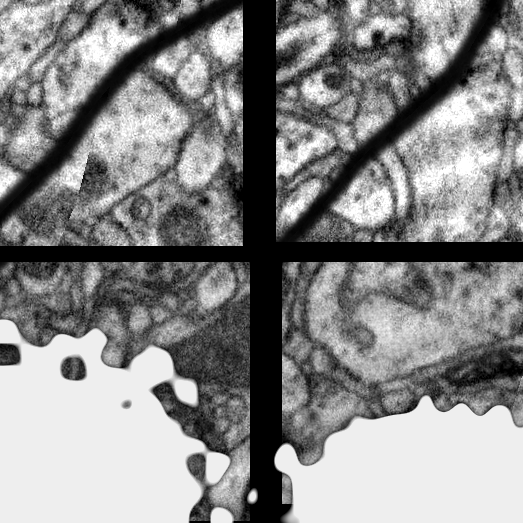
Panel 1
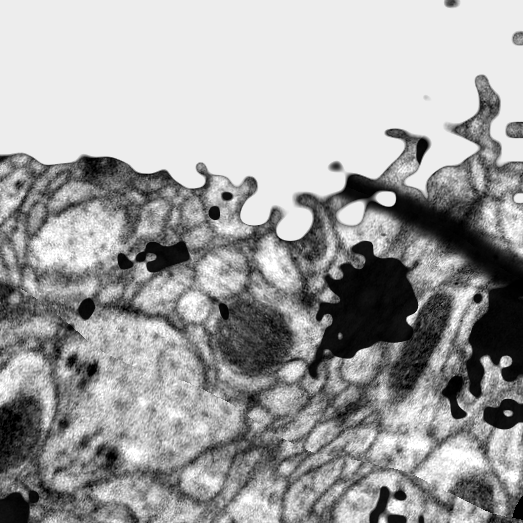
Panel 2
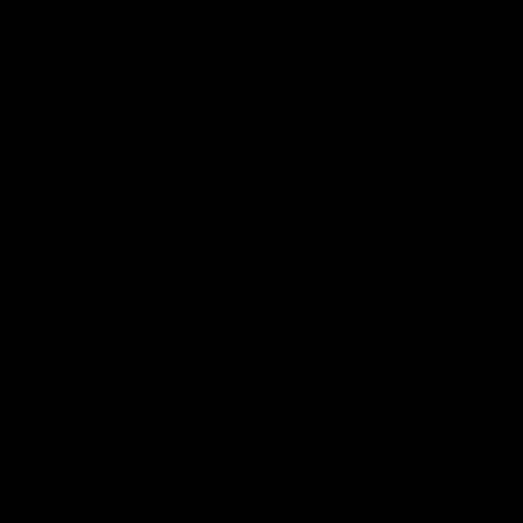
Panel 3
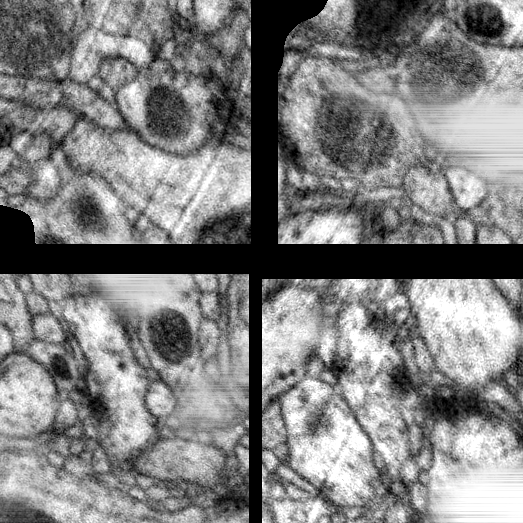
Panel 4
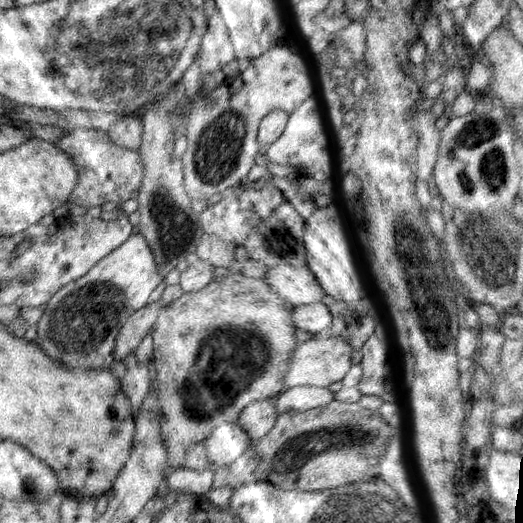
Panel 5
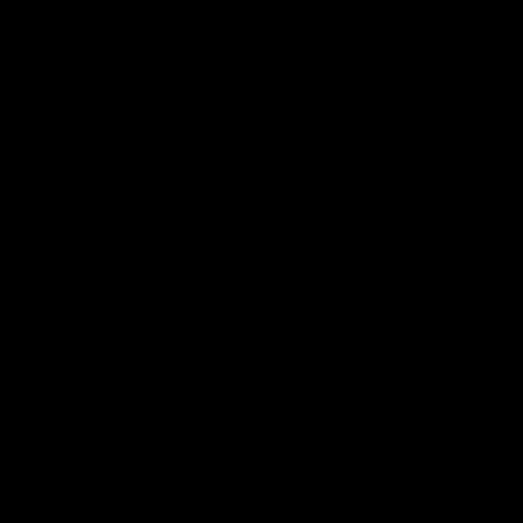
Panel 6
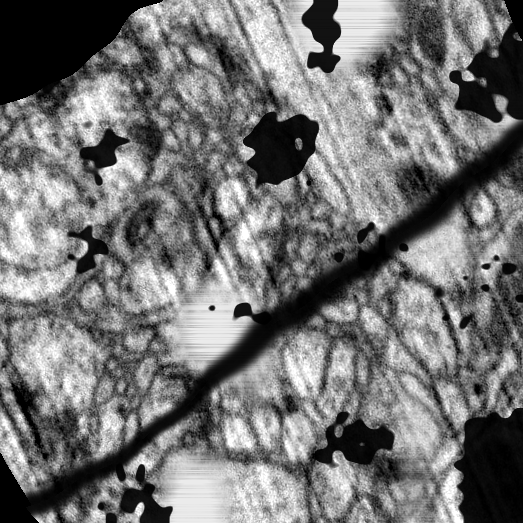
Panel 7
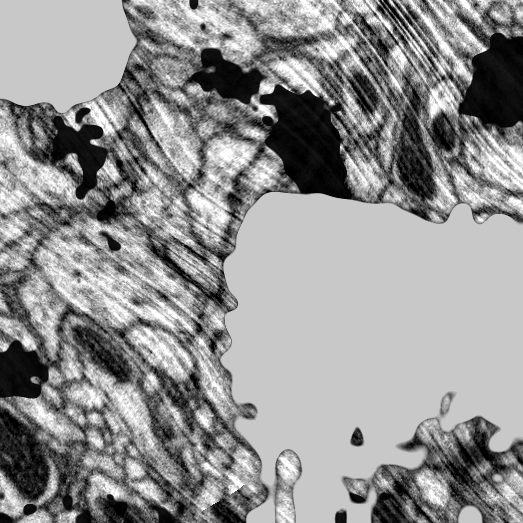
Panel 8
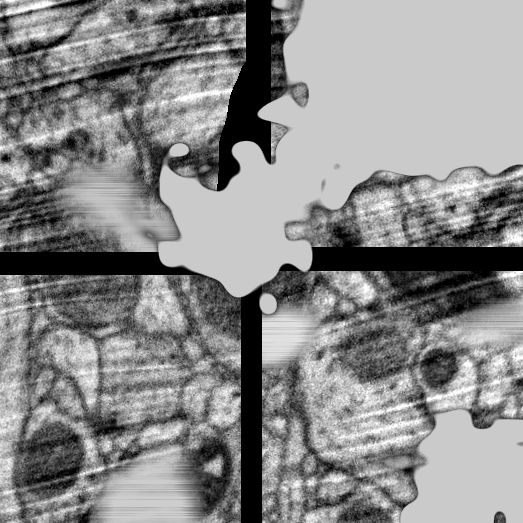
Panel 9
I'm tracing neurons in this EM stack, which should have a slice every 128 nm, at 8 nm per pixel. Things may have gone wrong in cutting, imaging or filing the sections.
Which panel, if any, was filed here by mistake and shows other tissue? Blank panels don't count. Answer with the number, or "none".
8

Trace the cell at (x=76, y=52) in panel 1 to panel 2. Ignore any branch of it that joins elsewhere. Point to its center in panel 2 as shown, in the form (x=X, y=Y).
(x=90, y=237)

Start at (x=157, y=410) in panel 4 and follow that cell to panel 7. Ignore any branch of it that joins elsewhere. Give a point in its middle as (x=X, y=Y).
(x=230, y=196)

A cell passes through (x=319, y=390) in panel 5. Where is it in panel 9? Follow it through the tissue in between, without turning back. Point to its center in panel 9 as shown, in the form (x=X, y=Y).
(x=157, y=433)

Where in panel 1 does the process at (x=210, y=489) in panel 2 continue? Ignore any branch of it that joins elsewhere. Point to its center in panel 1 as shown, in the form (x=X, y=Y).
(x=202, y=157)

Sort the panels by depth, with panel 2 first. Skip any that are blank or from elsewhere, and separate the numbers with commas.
2, 1, 7, 4, 9, 5

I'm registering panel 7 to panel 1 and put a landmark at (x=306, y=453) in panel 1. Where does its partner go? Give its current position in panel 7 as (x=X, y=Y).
(x=39, y=394)

